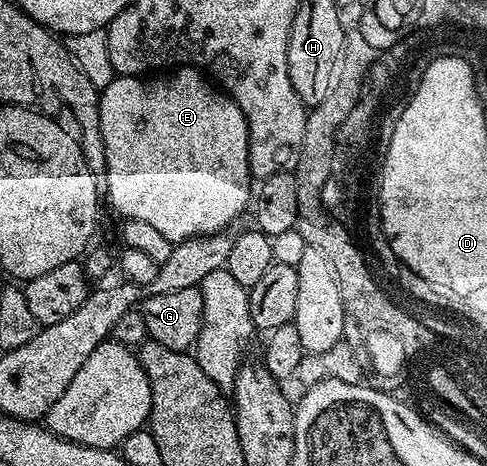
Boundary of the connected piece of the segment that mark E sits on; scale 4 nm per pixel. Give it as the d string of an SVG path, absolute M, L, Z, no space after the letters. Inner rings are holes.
M179 66L166 74L155 74L150 78L143 76L116 75L99 93L101 110L101 138L105 142L107 167L105 177L105 200L111 203L113 211L123 220L140 220L150 222L160 234L165 234L173 242L192 240L194 236L214 236L227 230L227 227L242 214L248 211L253 200L253 177L249 170L249 126L245 114L233 102L226 92L220 90L200 69L194 66Z

